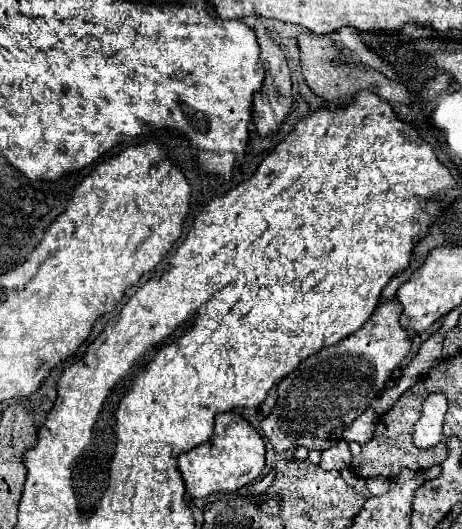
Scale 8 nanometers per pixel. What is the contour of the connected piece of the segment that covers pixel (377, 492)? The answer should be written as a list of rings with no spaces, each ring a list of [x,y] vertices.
[[[369,478],[366,480],[366,486],[372,497],[380,496],[389,491],[390,480],[386,478]]]

